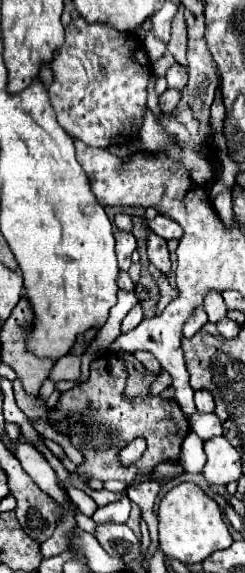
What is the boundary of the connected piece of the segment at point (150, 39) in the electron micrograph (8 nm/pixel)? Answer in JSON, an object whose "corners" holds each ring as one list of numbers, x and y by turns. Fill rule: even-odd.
{"corners":[[145,20,145,22,143,22,143,30,145,30,143,47,149,52,151,62,155,62,157,58,161,58,161,56,167,52,167,44,161,42,161,40,155,36,155,32,153,32,153,28,151,28,151,20]]}

